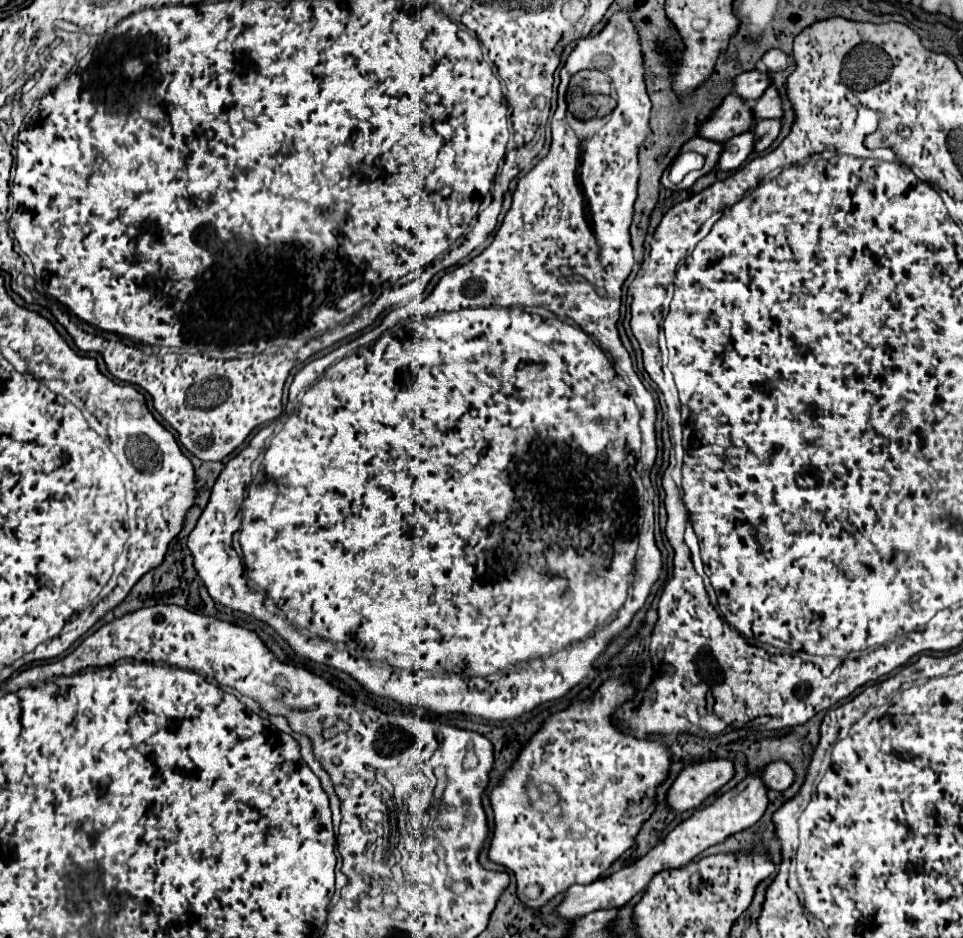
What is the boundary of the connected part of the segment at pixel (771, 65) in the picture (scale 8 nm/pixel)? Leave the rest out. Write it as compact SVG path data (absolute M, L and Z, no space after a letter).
M769 50L763 54L761 62L767 66L769 72L781 72L787 68L787 54L781 50Z

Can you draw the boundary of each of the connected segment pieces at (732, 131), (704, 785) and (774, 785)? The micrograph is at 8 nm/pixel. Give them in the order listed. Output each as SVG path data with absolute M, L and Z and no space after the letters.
M729 94L715 108L715 112L711 112L711 116L699 126L697 134L713 142L725 142L731 136L751 130L753 122L755 120L751 116L751 110L745 106L745 102L739 96Z
M709 760L687 766L675 778L667 792L667 808L671 812L695 810L705 798L715 794L733 776L733 764L729 760Z
M779 760L779 762L767 764L763 768L763 772L761 772L761 778L763 778L763 782L767 784L769 790L781 792L781 790L787 790L791 786L791 782L793 782L793 770L785 762Z

